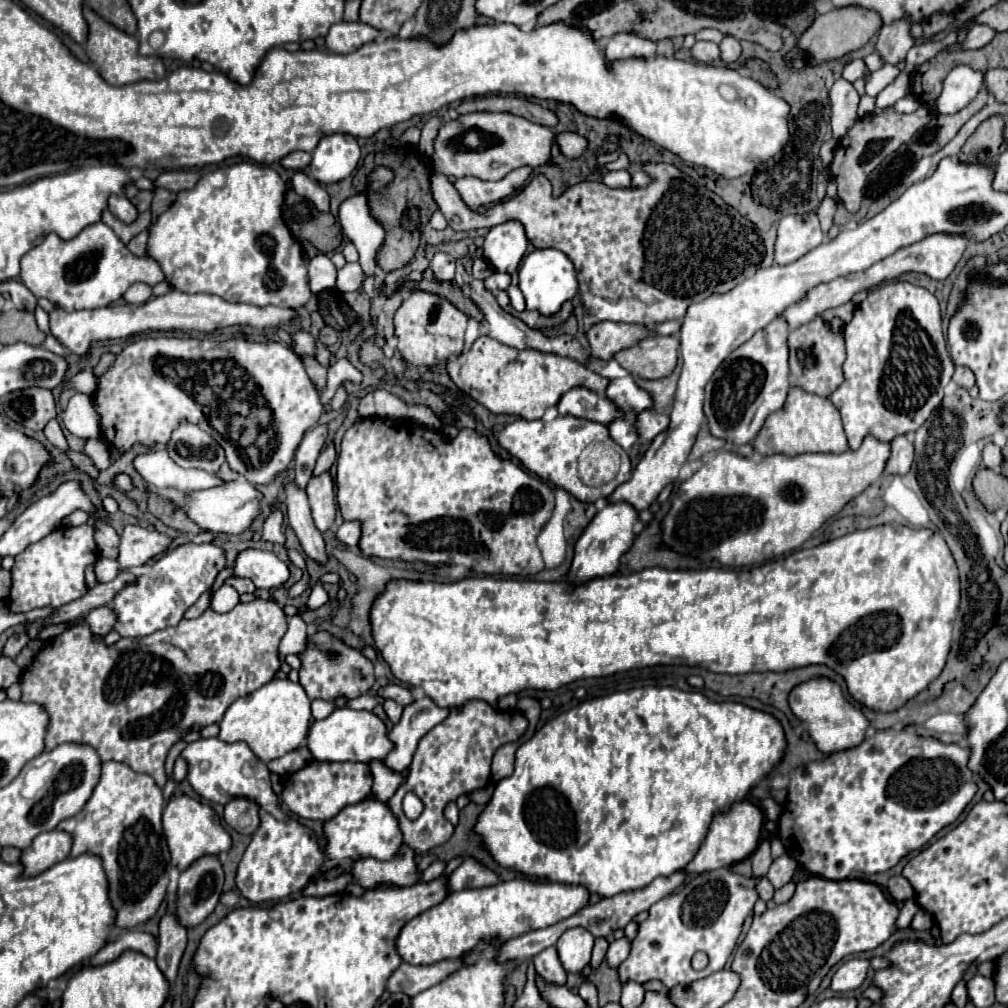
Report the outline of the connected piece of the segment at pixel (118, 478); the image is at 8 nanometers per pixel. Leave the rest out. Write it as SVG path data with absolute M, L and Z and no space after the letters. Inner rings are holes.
M115 474L115 478L113 478L113 486L117 488L117 490L121 490L121 492L129 492L129 490L133 490L135 488L135 484L133 484L133 478L129 476L129 474Z

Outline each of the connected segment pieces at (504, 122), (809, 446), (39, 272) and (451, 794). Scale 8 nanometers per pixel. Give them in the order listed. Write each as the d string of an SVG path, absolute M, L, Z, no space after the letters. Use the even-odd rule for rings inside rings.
M471 112L459 116L457 120L443 122L435 138L435 152L431 156L433 170L445 176L475 176L481 180L501 180L511 170L521 166L553 166L551 128L533 124L525 118L513 114L493 114L493 112Z
M791 386L785 406L779 412L773 412L761 432L757 434L753 448L759 456L767 454L809 454L809 452L843 452L849 450L847 436L841 424L839 410L817 394L809 394L797 386Z
M105 222L87 226L87 230L81 230L71 240L61 240L59 236L49 234L21 260L21 282L37 298L49 298L67 312L109 306L111 302L119 300L125 290L135 282L155 286L163 280L165 274L159 264L151 256L139 258L131 254Z
M469 700L461 708L453 708L449 716L431 728L421 740L415 750L413 762L411 762L411 774L405 780L405 784L393 794L393 798L387 802L391 812L395 814L399 828L403 830L405 842L419 850L427 852L435 846L443 844L453 834L453 824L445 818L443 810L449 802L455 802L459 796L469 794L473 790L485 788L491 776L491 758L503 744L519 740L527 730L527 718L513 710L497 710L481 700ZM407 792L413 792L423 802L423 812L417 820L409 820L403 814L401 802Z

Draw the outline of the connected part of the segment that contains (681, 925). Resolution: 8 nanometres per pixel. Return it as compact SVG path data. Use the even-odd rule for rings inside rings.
M719 868L693 876L679 890L655 902L649 908L647 920L639 922L639 934L631 942L627 960L617 968L619 980L635 980L639 984L661 980L667 988L673 988L677 984L687 986L721 970L737 944L745 918L753 914L753 904L759 900L757 882L759 878L755 876L745 878L731 868ZM699 950L709 956L709 964L701 972L691 968L691 958Z

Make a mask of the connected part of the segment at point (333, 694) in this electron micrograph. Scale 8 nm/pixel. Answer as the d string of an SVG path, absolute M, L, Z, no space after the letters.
M327 632L311 634L307 652L303 652L299 658L303 660L303 666L299 670L299 682L311 700L335 700L337 696L357 698L361 694L367 694L375 682L373 662L365 658L359 650L345 646Z

